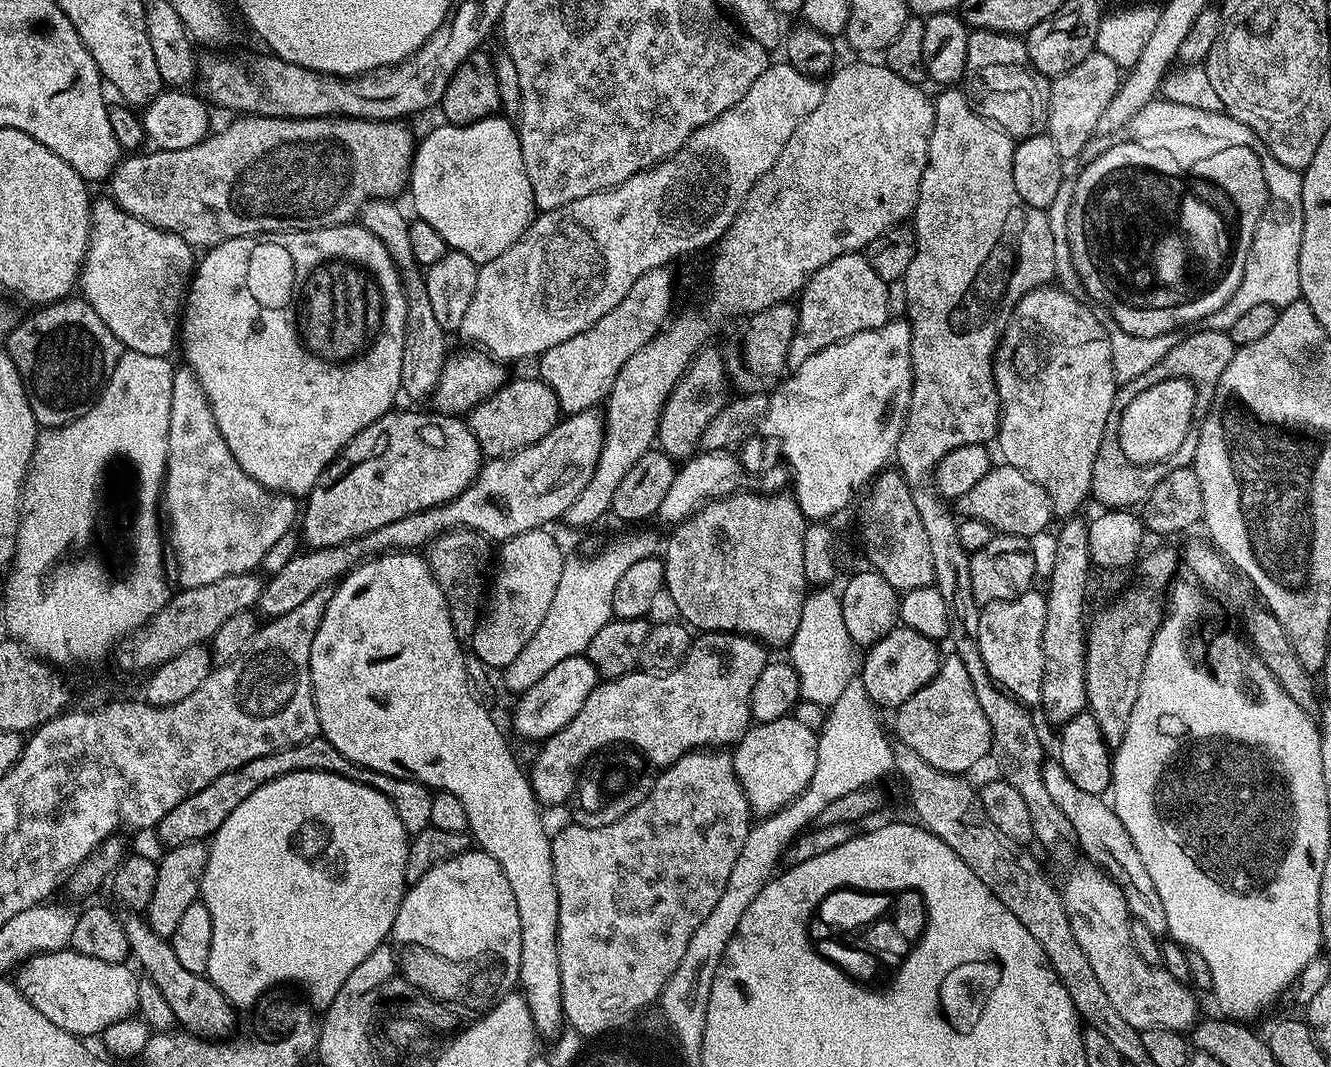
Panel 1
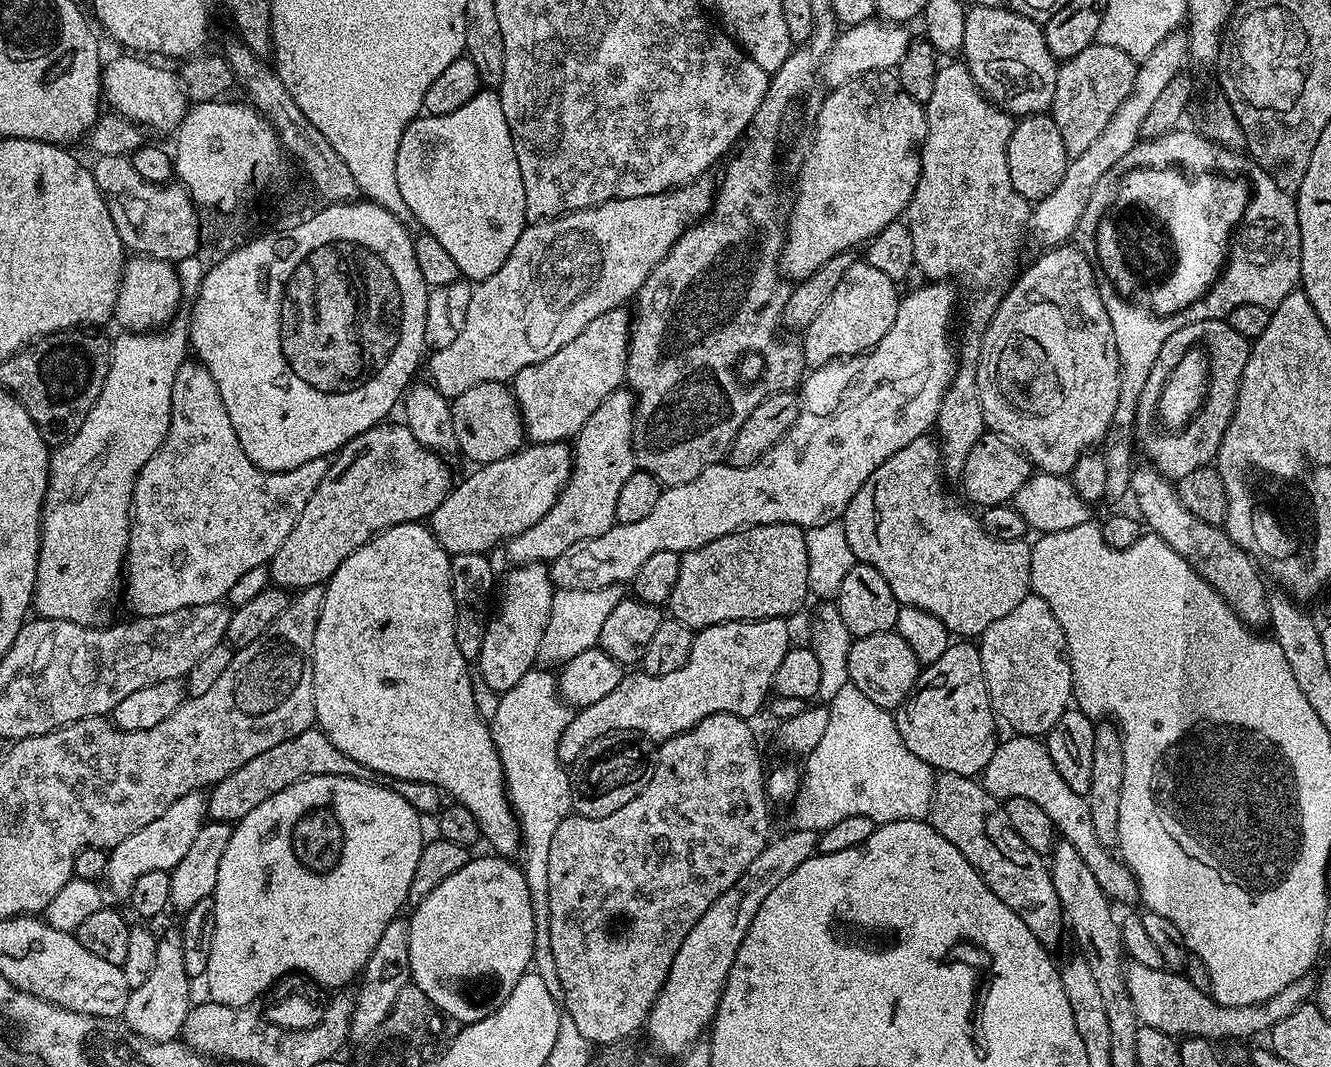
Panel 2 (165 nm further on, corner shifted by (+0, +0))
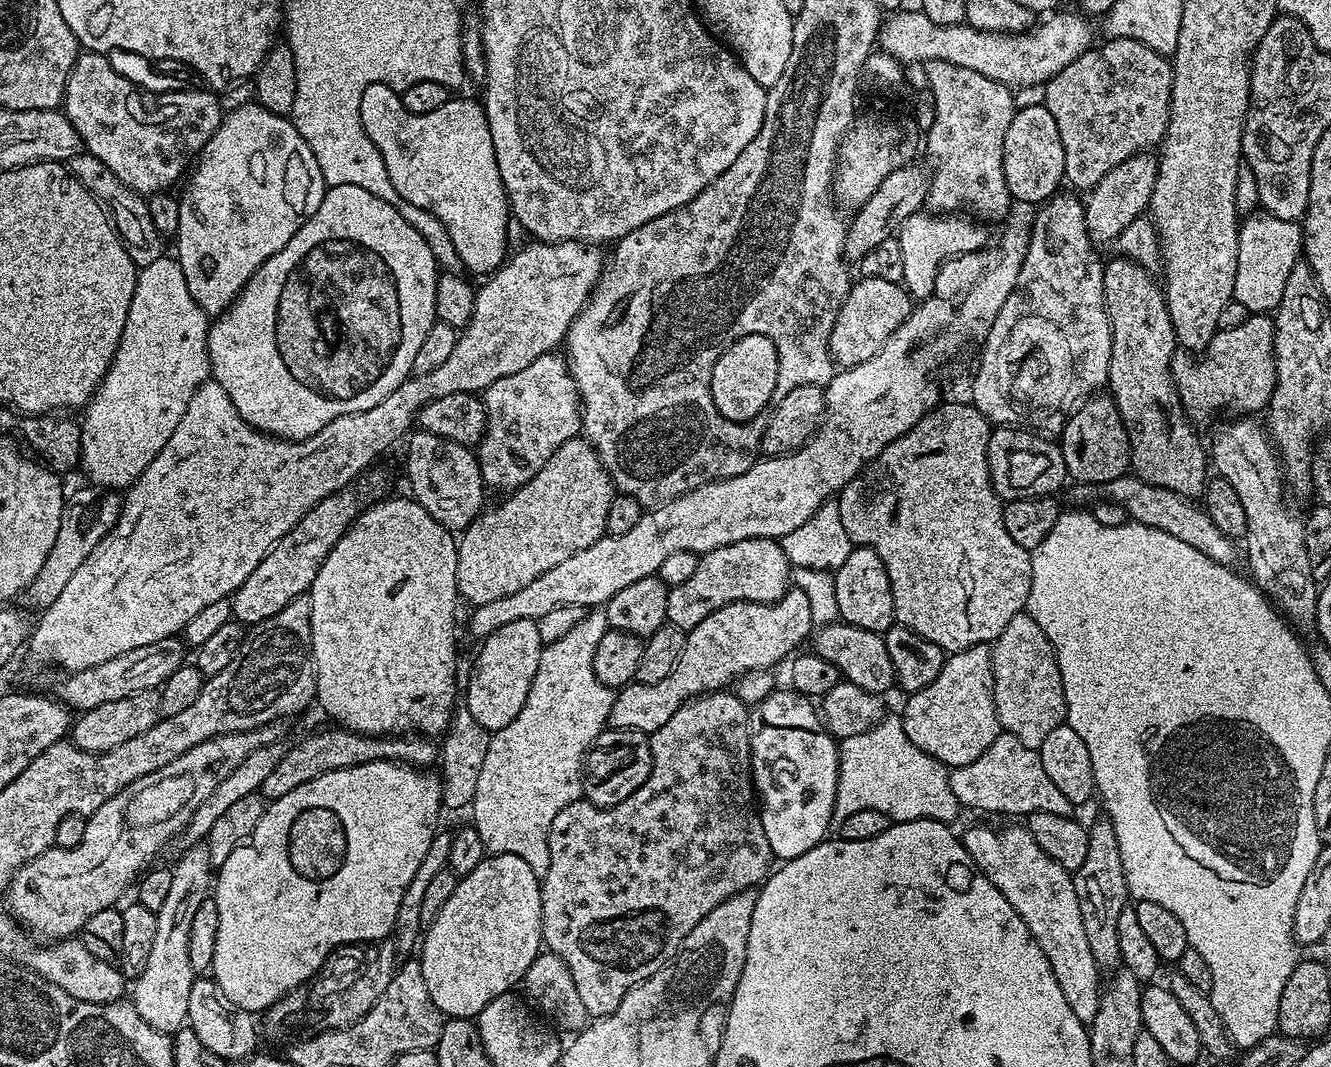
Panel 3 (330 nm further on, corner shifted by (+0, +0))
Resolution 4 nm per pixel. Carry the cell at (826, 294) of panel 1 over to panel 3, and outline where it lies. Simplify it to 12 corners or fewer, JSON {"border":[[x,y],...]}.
{"border":[[903,284],[849,287],[830,354],[841,369],[874,358],[914,307]]}

